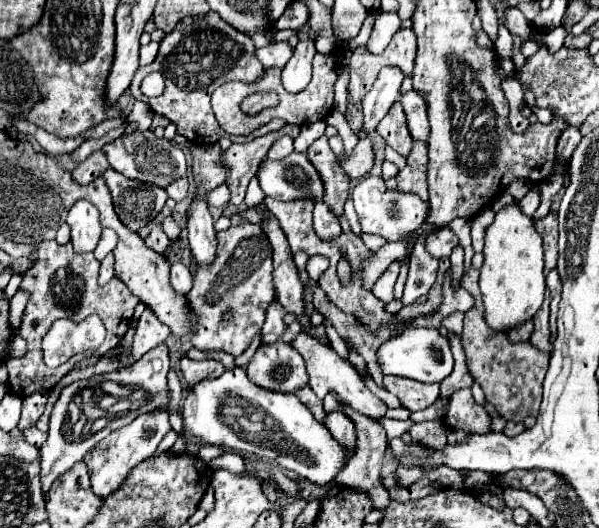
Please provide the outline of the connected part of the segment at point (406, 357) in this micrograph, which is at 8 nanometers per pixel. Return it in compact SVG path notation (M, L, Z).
M429 327L405 329L401 335L397 333L389 337L377 349L377 363L381 365L383 375L407 377L419 383L441 383L453 371L453 355L447 337L443 337L437 329Z

